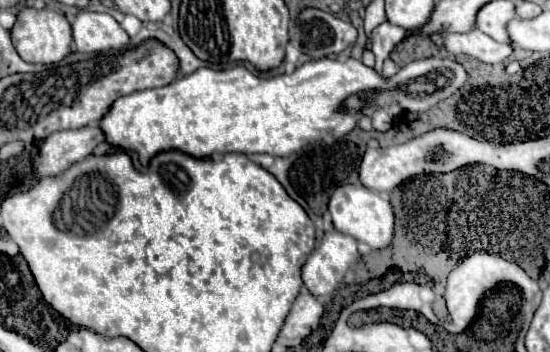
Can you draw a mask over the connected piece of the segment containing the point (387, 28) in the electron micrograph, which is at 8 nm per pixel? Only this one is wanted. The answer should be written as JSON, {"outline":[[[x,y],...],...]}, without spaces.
{"outline":[[[383,23],[383,25],[373,29],[373,49],[371,51],[377,59],[375,71],[379,75],[381,75],[381,69],[383,69],[383,61],[389,57],[393,47],[407,37],[411,37],[411,31],[407,31],[403,27],[397,27],[397,25],[391,25],[391,23]]]}

